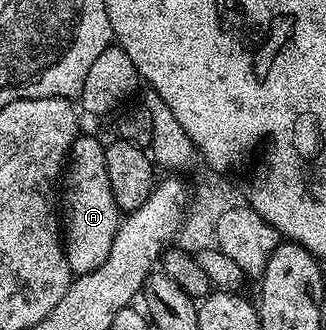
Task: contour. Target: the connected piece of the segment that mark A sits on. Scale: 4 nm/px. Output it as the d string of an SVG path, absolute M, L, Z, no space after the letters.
M79 134L70 147L68 163L64 168L64 184L66 180L66 193L60 196L60 216L64 221L64 247L68 266L74 276L83 276L96 266L104 263L108 253L112 251L112 242L116 238L116 230L120 223L120 213L116 206L116 198L112 198L112 186L108 182L108 162L106 161L106 149L103 141L98 141L94 136Z

